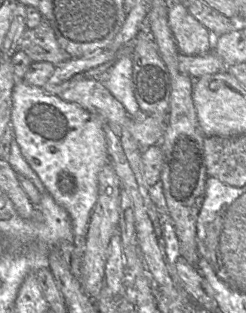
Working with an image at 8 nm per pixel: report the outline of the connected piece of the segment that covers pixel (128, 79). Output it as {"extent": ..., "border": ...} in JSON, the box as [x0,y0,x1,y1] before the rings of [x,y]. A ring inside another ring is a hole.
{"extent":[100,54,140,119],"border":[[[122,54],[100,77],[103,85],[123,105],[126,112],[134,119],[140,119],[139,105],[136,101],[132,82],[132,60],[130,54]]]}

